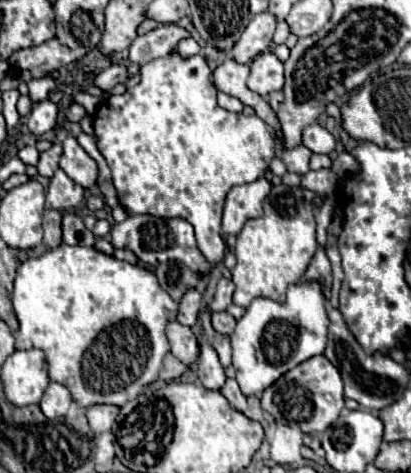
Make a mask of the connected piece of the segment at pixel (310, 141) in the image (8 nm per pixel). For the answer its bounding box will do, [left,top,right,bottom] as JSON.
[303,124,335,154]

